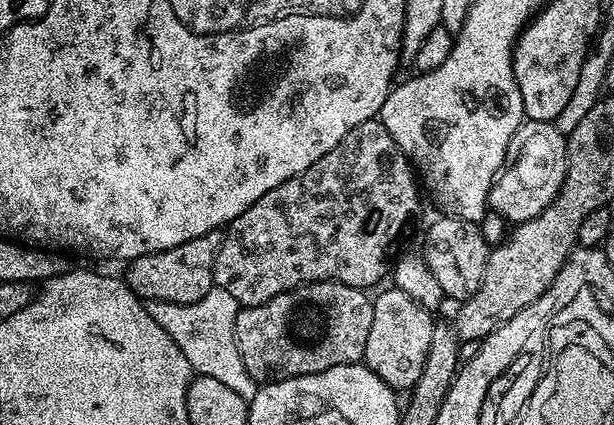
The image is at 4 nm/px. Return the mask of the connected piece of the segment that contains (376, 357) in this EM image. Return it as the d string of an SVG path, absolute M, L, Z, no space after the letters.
M388 287L388 292L383 292L373 300L373 326L369 326L369 342L365 342L365 354L363 360L367 367L381 378L391 388L396 390L410 390L415 387L417 378L421 378L421 370L425 370L425 358L429 358L429 342L433 342L433 330L437 323L436 317L428 309L417 306L409 294L405 294L399 288Z

